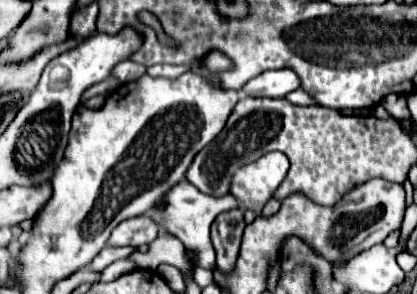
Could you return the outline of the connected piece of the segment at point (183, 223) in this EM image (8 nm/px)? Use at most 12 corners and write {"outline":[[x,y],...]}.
{"outline":[[186,179],[158,201],[152,219],[212,269],[212,221],[234,195],[200,193]]}

